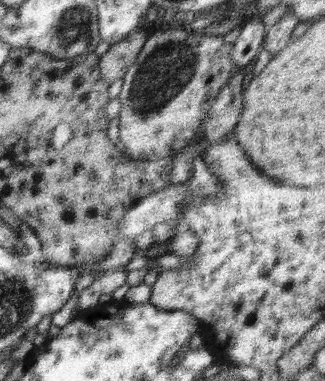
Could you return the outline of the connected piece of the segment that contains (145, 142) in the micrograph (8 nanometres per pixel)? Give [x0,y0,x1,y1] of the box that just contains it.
[118,27,243,160]

